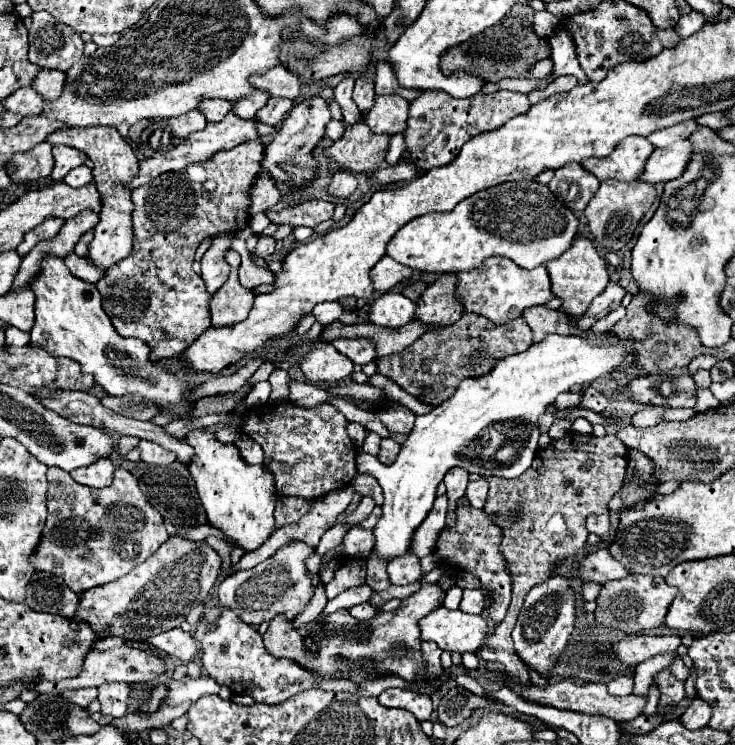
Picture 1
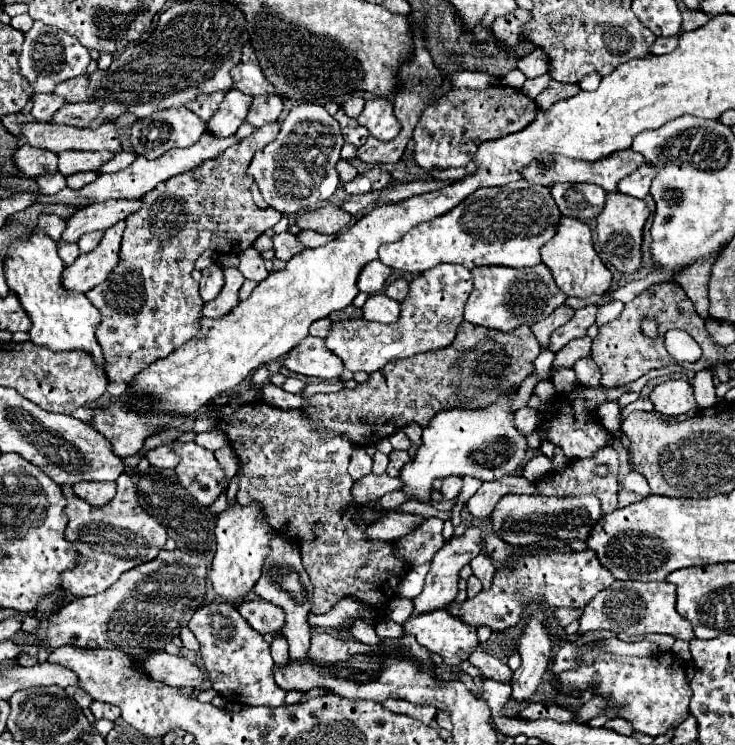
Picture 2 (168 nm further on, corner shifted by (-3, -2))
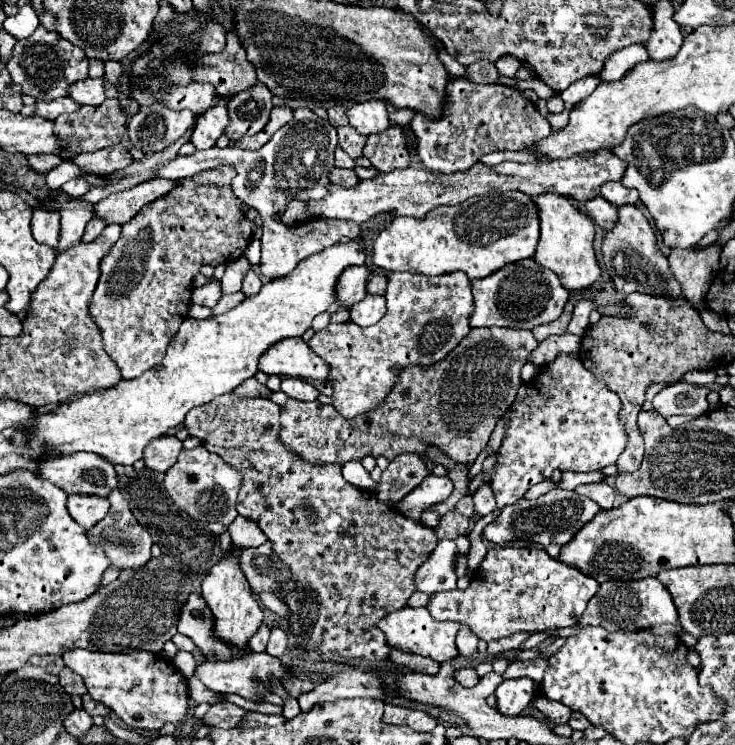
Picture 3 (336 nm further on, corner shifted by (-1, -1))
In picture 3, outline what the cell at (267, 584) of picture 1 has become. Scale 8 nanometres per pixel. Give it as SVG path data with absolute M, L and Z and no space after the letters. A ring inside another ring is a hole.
M261 625L261 629L251 637L249 647L251 647L251 651L261 653L261 651L265 651L267 641L269 641L269 627L267 627L267 625Z

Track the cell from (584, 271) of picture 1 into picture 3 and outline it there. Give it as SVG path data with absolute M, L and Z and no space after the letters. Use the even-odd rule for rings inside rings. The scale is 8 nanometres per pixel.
M541 193L533 197L533 203L537 205L539 213L539 227L541 237L535 251L535 261L547 269L551 269L561 285L567 291L579 291L591 287L601 277L601 269L595 259L593 251L593 237L595 237L595 223L589 219L589 215L577 207L573 207L565 197L557 193Z

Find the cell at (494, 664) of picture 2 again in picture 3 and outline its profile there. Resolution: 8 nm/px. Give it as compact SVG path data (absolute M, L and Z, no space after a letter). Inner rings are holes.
M461 625L459 631L457 631L455 643L457 643L459 653L465 655L465 657L469 657L469 655L475 655L475 653L477 653L477 643L479 643L479 639L477 639L477 635L475 635L469 627Z

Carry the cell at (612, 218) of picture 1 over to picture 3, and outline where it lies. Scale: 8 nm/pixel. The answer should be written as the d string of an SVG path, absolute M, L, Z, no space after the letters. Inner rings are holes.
M635 205L619 207L619 221L613 227L613 231L609 231L603 239L603 263L613 283L617 285L617 293L621 295L647 293L657 297L669 297L673 301L685 301L681 285L677 285L677 279L669 269L667 257L663 257L663 253L657 247L655 231L651 229L641 209Z

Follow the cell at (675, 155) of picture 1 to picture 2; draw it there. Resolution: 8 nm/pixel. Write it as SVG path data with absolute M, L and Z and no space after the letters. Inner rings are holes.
M651 164L639 166L633 174L629 174L627 178L623 178L619 182L619 192L629 194L633 198L645 198L651 182L655 178L655 172L659 172L659 170L655 170L655 166L651 166Z

